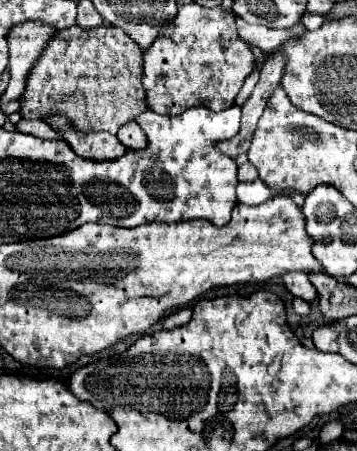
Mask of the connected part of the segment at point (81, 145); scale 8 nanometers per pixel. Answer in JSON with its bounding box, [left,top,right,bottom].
[45,116,127,160]

